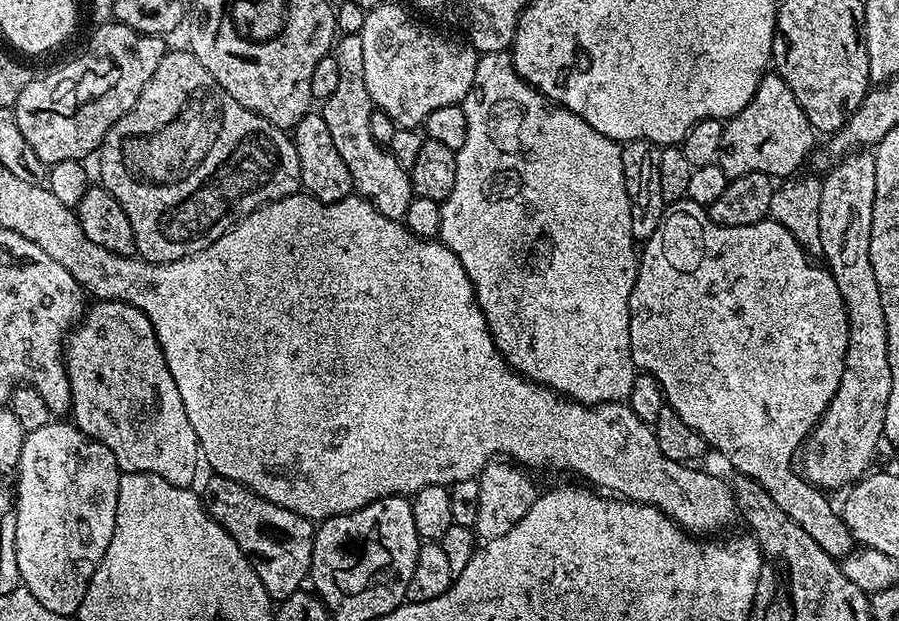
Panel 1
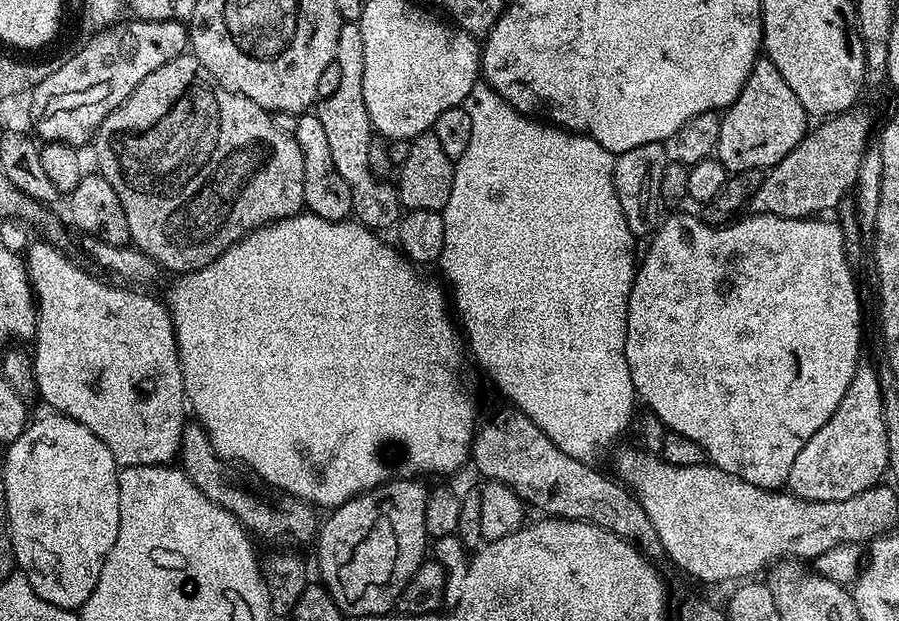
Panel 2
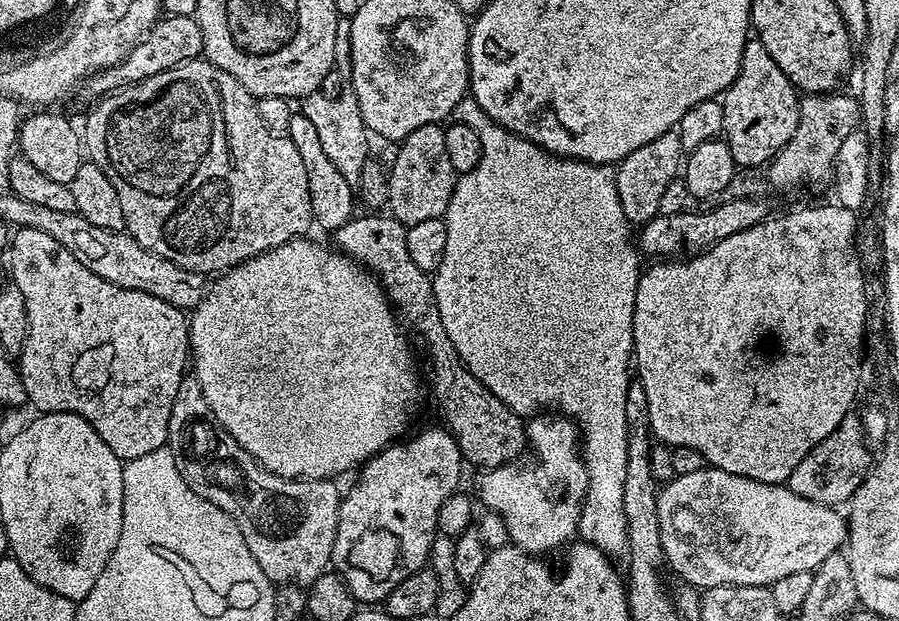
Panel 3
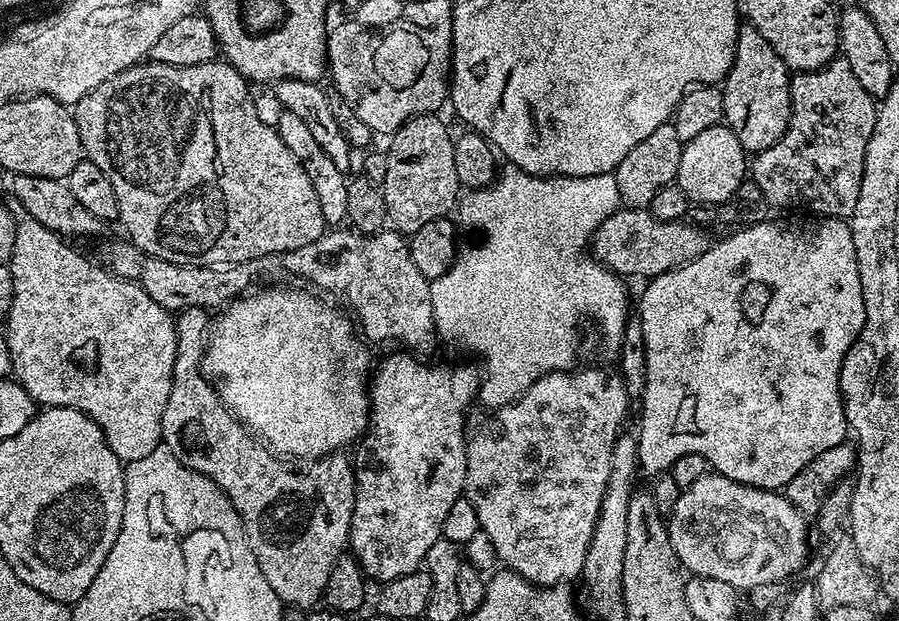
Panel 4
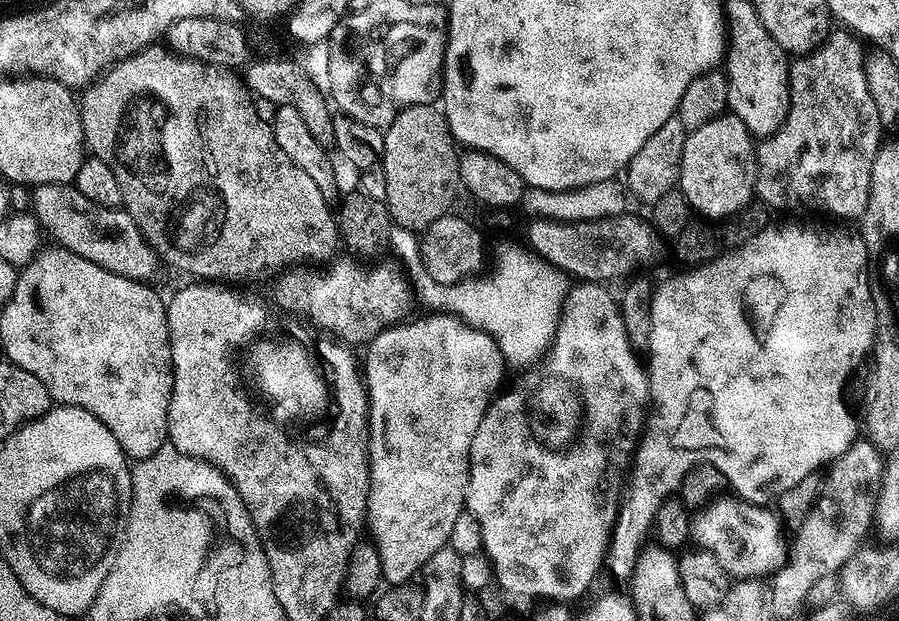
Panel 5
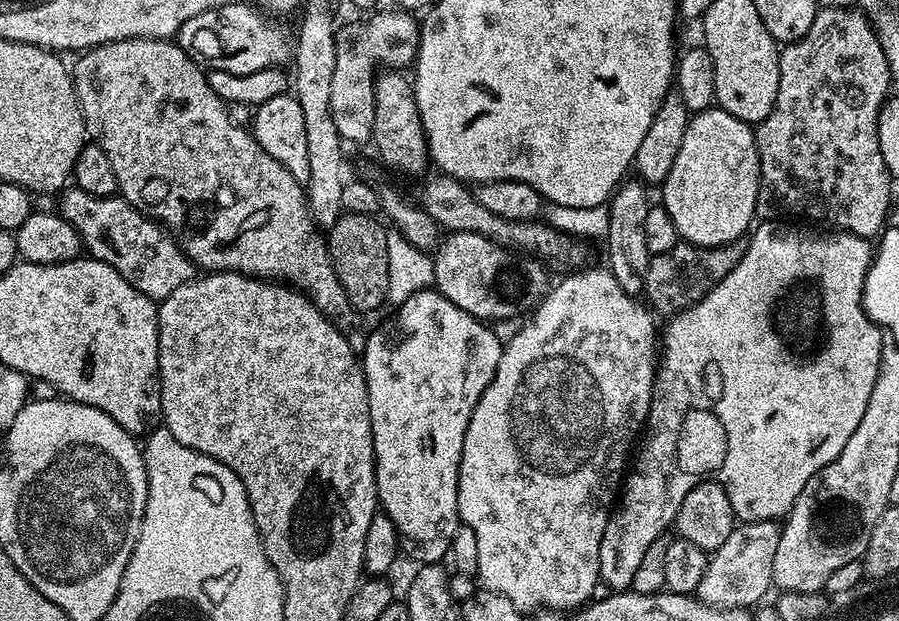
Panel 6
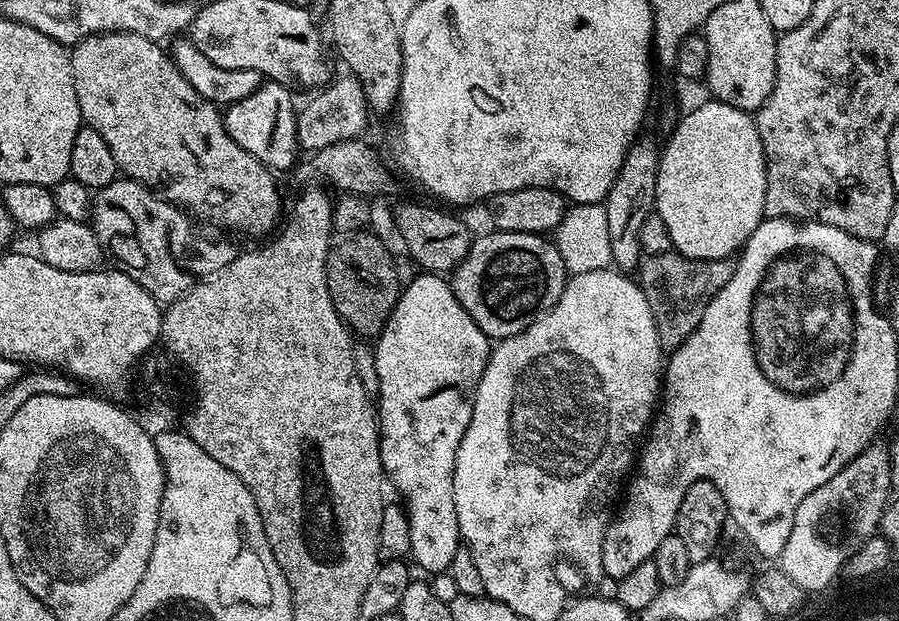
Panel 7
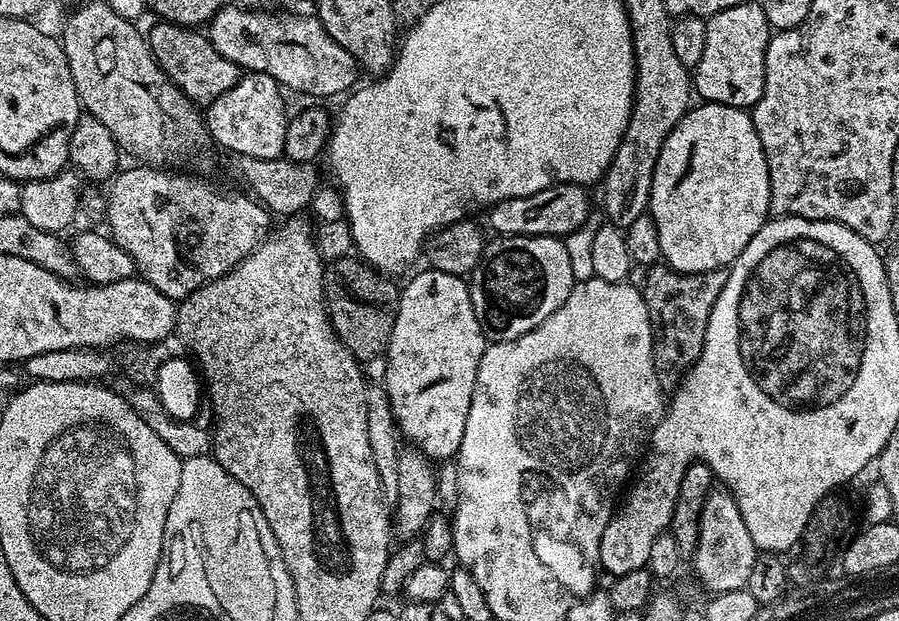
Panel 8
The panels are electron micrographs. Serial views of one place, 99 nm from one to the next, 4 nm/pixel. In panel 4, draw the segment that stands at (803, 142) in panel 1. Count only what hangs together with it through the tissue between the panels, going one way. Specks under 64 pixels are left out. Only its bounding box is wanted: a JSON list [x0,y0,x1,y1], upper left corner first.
[722,23,792,154]

